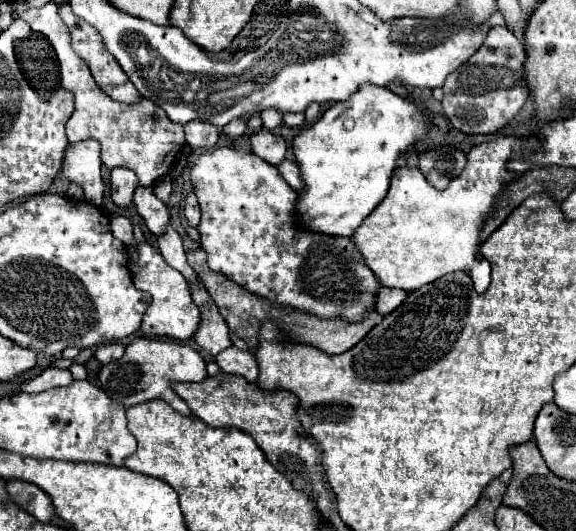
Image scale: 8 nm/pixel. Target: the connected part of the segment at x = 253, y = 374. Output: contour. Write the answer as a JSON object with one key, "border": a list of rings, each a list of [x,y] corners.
{"border":[[[235,346],[223,350],[219,356],[215,356],[215,362],[219,364],[221,372],[225,372],[225,374],[243,376],[253,384],[259,378],[259,366],[257,366],[255,356],[251,352],[243,352],[243,350],[235,348]]]}

